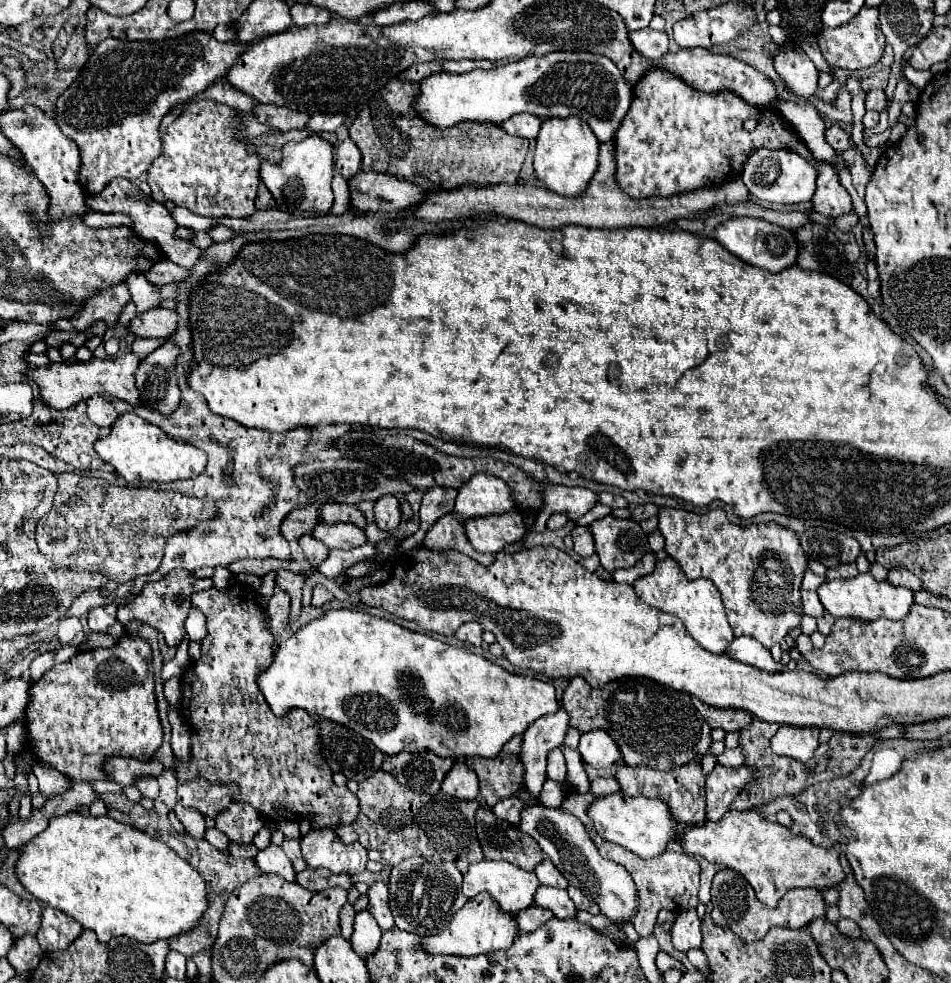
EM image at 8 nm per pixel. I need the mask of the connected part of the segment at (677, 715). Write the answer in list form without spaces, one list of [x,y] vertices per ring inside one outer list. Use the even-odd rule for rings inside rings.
[[[573,677],[561,699],[571,715],[571,725],[583,733],[591,729],[605,729],[623,753],[623,761],[631,767],[651,767],[671,771],[689,761],[701,761],[709,751],[711,727],[707,723],[697,731],[697,717],[687,719],[687,703],[681,691],[661,687],[649,679],[615,679],[607,685],[593,689],[585,679]]]

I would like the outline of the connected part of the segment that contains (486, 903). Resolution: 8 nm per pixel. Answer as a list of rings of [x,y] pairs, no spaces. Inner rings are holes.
[[[479,893],[475,899],[469,899],[467,905],[455,913],[447,929],[439,931],[437,935],[423,937],[423,947],[427,953],[445,953],[445,955],[463,955],[463,957],[473,957],[489,951],[499,951],[499,949],[509,949],[513,945],[513,939],[517,935],[517,923],[515,915],[505,915],[497,903],[493,903],[493,897],[489,893]]]

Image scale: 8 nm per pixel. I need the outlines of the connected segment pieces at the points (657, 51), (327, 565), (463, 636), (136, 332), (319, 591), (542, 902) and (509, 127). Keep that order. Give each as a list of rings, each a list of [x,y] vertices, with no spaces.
[[[647,27],[641,31],[629,33],[629,41],[633,49],[647,61],[659,61],[669,51],[669,37],[665,31],[653,31]]]
[[[365,543],[365,545],[351,549],[351,551],[331,549],[329,557],[317,567],[317,571],[323,573],[325,577],[339,577],[339,573],[343,573],[345,567],[351,567],[353,563],[373,559],[373,557],[375,557],[375,547],[371,543]]]
[[[465,623],[455,631],[455,637],[459,641],[465,641],[465,643],[471,643],[471,645],[477,645],[477,647],[483,643],[481,635],[483,635],[483,627],[479,623]]]
[[[153,309],[137,315],[129,321],[129,333],[133,337],[161,337],[167,339],[177,327],[177,315],[171,309]]]
[[[317,585],[313,589],[313,607],[323,607],[325,603],[329,603],[333,599],[333,595],[323,587],[323,585]]]
[[[537,887],[537,895],[533,899],[535,907],[543,907],[543,909],[551,909],[555,913],[555,917],[559,919],[567,919],[567,917],[575,917],[575,905],[569,899],[565,889],[559,887]]]
[[[519,113],[511,119],[507,119],[501,127],[511,135],[519,135],[519,137],[525,137],[525,139],[535,139],[537,133],[539,133],[539,127],[541,127],[541,119],[537,119],[535,115],[529,115],[529,113]]]

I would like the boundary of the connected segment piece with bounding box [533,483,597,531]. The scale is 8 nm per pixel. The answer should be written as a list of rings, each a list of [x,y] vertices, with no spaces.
[[[545,483],[543,489],[545,489],[545,507],[537,515],[533,531],[543,531],[547,519],[555,513],[563,513],[571,521],[575,521],[583,517],[597,503],[597,493],[583,487],[565,487],[565,485]]]

